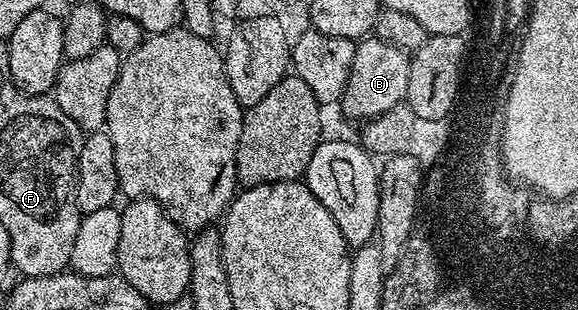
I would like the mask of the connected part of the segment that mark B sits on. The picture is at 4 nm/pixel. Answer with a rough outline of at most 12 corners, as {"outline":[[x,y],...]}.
{"outline":[[356,43],[341,109],[366,122],[404,103],[411,56]]}

